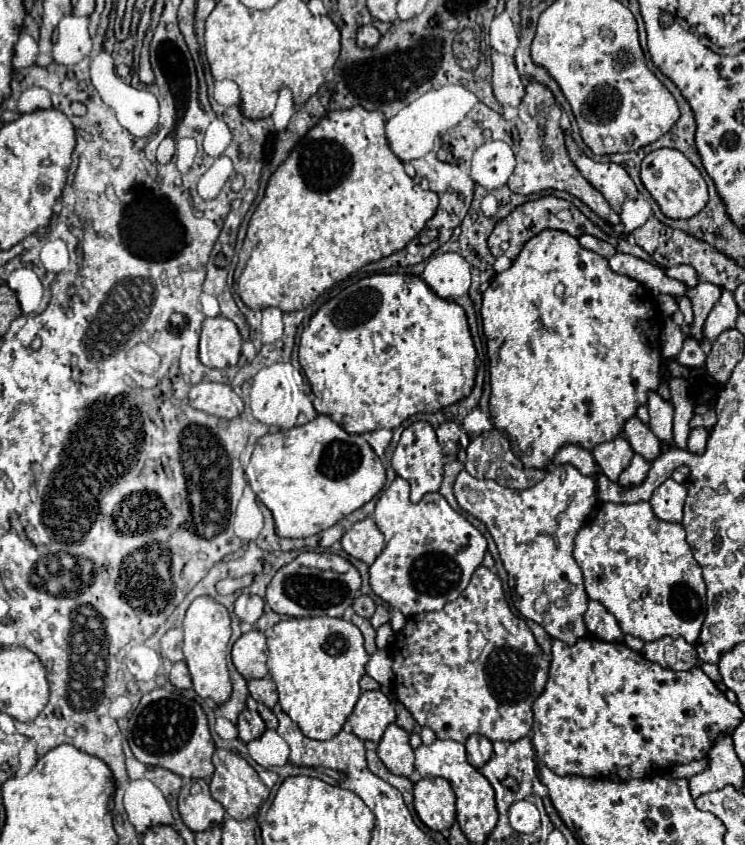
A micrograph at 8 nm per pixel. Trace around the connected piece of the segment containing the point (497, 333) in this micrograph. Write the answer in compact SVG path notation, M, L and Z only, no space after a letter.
M542 231L536 237L532 237L520 251L520 255L514 259L512 267L506 269L504 273L498 273L492 281L490 287L482 295L482 327L486 335L486 345L488 345L488 361L490 361L490 385L492 385L492 395L489 399L490 419L492 423L508 435L518 449L522 451L520 461L526 467L536 467L536 469L546 469L556 451L564 445L580 445L584 449L594 449L594 445L600 445L604 441L612 441L622 435L624 423L636 415L638 405L646 405L648 401L648 391L658 389L660 385L660 321L656 317L656 311L646 297L644 287L626 277L618 275L608 267L608 261L588 249L582 249L576 237L570 237L568 233L562 231Z

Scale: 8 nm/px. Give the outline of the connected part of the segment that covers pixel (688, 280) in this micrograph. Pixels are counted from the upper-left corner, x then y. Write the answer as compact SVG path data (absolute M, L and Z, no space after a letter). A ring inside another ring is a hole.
M676 265L676 267L668 267L664 273L666 273L668 277L672 277L672 279L678 279L678 281L686 283L688 287L694 287L694 285L698 283L698 277L696 277L692 265Z

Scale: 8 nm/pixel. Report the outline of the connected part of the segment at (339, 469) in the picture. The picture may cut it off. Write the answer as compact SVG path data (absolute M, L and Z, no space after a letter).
M318 415L306 425L280 429L278 433L268 433L260 437L252 453L250 465L246 467L246 477L256 497L272 511L278 537L290 539L310 537L332 527L342 517L366 505L376 493L382 491L386 483L384 465L374 453L374 449L370 449L368 441L362 435L346 433L338 423L334 423L326 415Z

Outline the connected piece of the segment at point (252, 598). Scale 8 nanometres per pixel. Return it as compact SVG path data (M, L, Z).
M242 593L236 599L234 613L238 615L240 621L256 623L262 617L262 613L264 613L264 599L258 597L258 595L252 595L252 593Z

